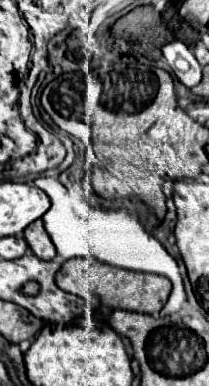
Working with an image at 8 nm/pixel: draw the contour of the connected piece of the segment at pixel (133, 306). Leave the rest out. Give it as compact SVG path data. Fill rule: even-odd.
M76 257L76 259L68 259L66 263L62 263L60 271L56 273L56 285L68 293L80 295L82 299L86 299L88 305L94 305L94 297L98 297L100 305L148 313L148 315L160 313L172 289L172 283L162 275L148 275L148 273L112 267L92 257L80 257L80 259Z

